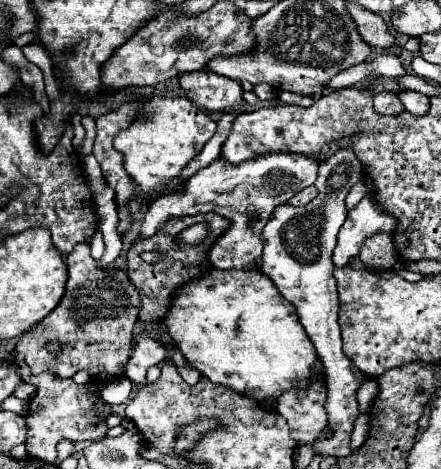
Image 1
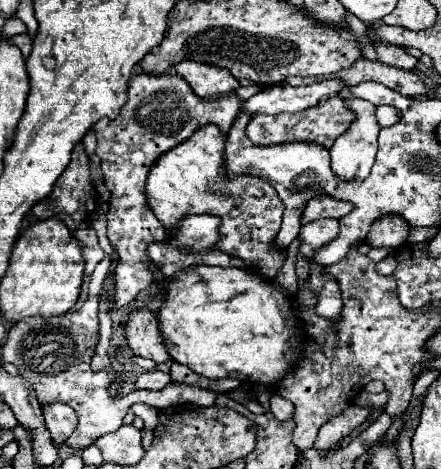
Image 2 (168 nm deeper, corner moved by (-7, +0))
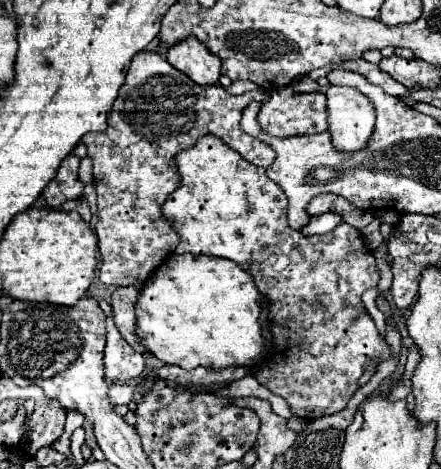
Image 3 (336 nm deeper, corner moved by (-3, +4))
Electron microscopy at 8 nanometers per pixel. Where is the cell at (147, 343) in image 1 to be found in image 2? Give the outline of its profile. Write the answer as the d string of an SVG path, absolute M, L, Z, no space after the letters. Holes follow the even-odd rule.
M134 308L124 322L126 344L136 356L152 358L154 362L168 362L164 340L158 332L158 320L148 308Z

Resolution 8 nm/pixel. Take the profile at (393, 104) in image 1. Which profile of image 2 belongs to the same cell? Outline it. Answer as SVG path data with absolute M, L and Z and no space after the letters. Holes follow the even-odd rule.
M378 106L376 108L376 118L378 118L378 124L382 128L386 128L386 126L392 126L400 120L400 112L392 106Z

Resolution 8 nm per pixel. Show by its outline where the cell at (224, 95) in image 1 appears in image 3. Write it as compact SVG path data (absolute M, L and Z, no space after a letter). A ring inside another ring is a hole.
M188 38L166 52L166 60L198 86L212 86L220 78L220 58L208 52L196 38Z

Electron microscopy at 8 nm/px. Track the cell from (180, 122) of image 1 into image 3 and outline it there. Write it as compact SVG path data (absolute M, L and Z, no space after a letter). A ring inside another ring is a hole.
M214 134L202 136L194 146L182 150L180 156L172 162L180 174L180 188L176 188L164 202L162 214L174 226L180 236L176 254L206 254L216 258L228 258L236 262L242 270L254 276L258 290L270 300L270 320L272 320L272 350L264 364L258 368L224 368L224 370L184 370L180 366L162 366L160 378L168 378L176 384L226 384L239 380L246 374L256 376L256 380L268 386L270 392L282 396L292 414L304 420L316 420L328 414L342 410L350 396L358 388L358 378L364 374L364 368L370 360L382 364L392 356L390 344L378 332L372 316L366 312L362 294L370 288L378 288L380 270L376 268L372 252L366 248L360 232L348 224L338 224L330 234L324 236L302 236L298 230L292 230L286 222L288 198L276 182L272 182L264 168L252 166L248 160L240 158L236 150L220 142Z

